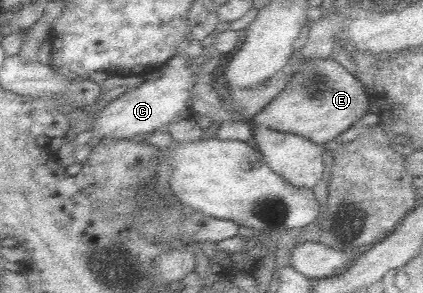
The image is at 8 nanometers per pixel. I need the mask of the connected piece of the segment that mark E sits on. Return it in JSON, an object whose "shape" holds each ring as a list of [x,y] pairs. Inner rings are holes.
{"shape":[[[334,57],[301,61],[293,74],[283,91],[253,117],[257,125],[301,135],[316,144],[334,143],[338,135],[353,125],[358,126],[358,120],[366,115],[371,96],[365,93],[359,79]]]}

